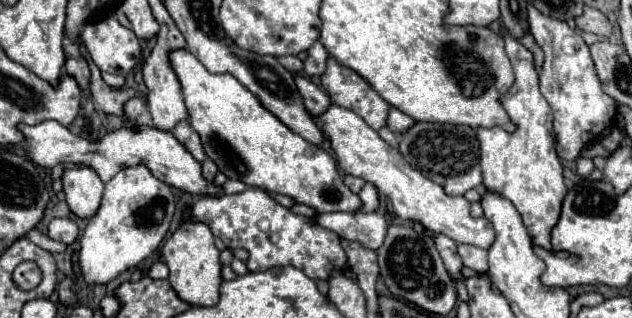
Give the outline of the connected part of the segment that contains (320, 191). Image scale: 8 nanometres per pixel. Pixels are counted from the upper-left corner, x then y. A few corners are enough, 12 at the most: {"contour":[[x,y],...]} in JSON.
{"contour":[[170,63],[192,129],[230,179],[318,215],[358,213],[330,153],[230,73]]}

